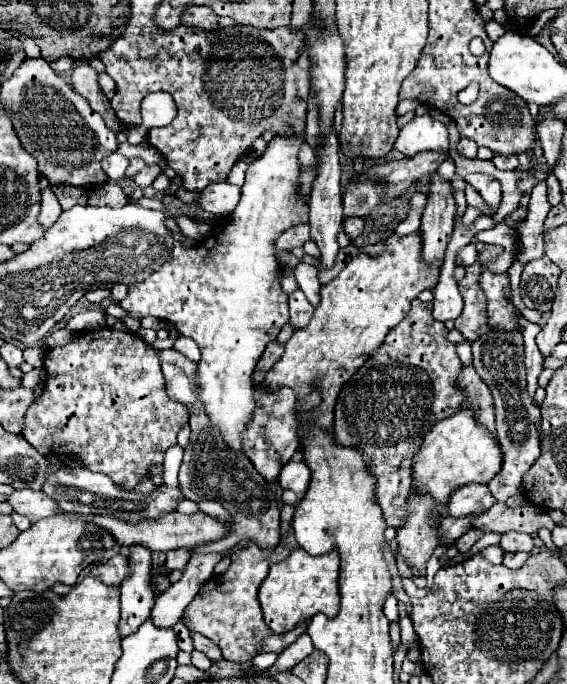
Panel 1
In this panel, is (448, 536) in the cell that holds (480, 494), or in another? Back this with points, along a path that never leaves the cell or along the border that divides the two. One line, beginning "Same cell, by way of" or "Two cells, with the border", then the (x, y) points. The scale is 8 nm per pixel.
Two cells, with the border (448, 514), (452, 518), (461, 518), (468, 517), (469, 515), (475, 514), (476, 512), (481, 513)

